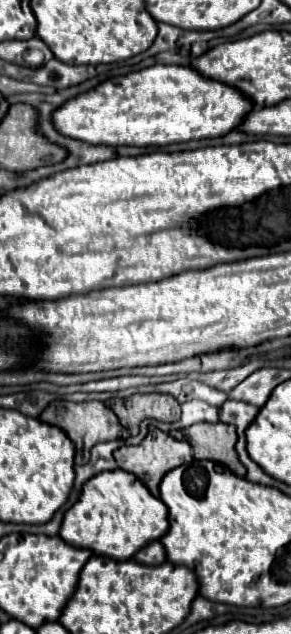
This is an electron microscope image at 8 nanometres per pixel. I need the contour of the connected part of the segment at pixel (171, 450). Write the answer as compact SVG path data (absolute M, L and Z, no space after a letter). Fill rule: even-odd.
M155 431L155 439L149 435L141 445L137 447L119 447L115 451L115 461L119 465L119 469L127 471L127 473L133 473L137 479L141 479L147 489L151 491L153 497L159 497L159 483L163 479L163 475L179 465L185 465L185 463L191 463L193 461L193 453L191 453L191 447L187 441L177 441L173 439L171 435L163 433L163 431Z

